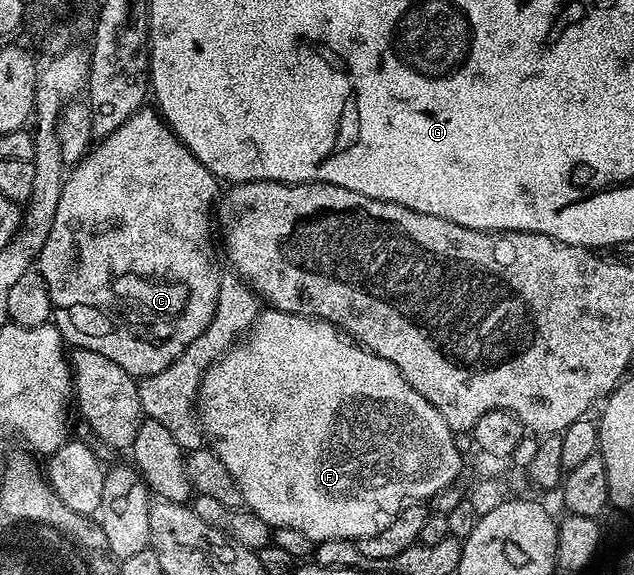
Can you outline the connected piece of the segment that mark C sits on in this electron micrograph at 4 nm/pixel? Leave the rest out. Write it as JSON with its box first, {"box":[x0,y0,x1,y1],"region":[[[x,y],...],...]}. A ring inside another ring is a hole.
{"box":[38,105,222,377],"region":[[[148,105],[134,112],[120,128],[101,138],[88,154],[67,172],[58,197],[58,210],[54,213],[54,225],[50,225],[50,237],[46,237],[46,245],[42,245],[38,260],[38,270],[46,281],[46,289],[52,302],[51,322],[56,324],[65,344],[76,349],[90,349],[94,353],[102,353],[102,357],[110,357],[114,365],[122,365],[126,373],[133,377],[143,377],[162,373],[162,369],[173,363],[208,328],[216,312],[218,289],[222,285],[220,267],[216,264],[216,251],[212,248],[214,204],[218,199],[216,186],[216,176],[210,173],[210,169],[206,169],[206,165],[202,165],[202,161],[198,161],[198,157],[194,157],[194,153],[190,153],[190,149],[186,149],[186,145],[182,145],[182,141],[169,129],[160,112]]]}

